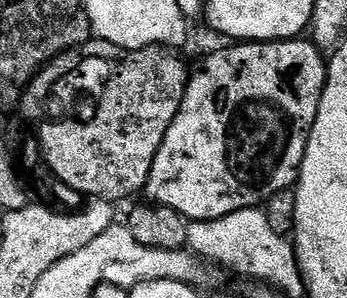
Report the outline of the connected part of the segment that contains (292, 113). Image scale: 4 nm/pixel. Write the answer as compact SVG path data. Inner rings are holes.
M303 37L282 42L240 42L214 51L197 70L195 67L178 116L174 116L158 156L154 156L147 201L174 208L189 222L209 222L230 216L230 212L263 207L274 192L293 189L328 79L328 62L320 54L321 47Z

